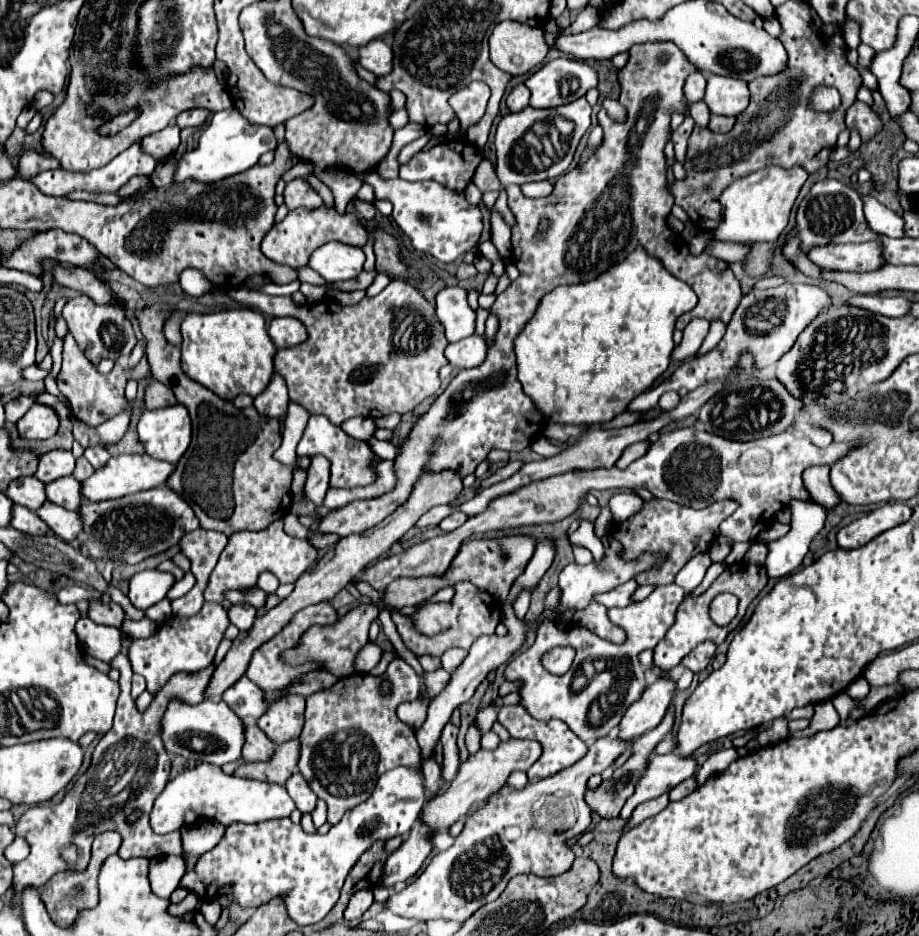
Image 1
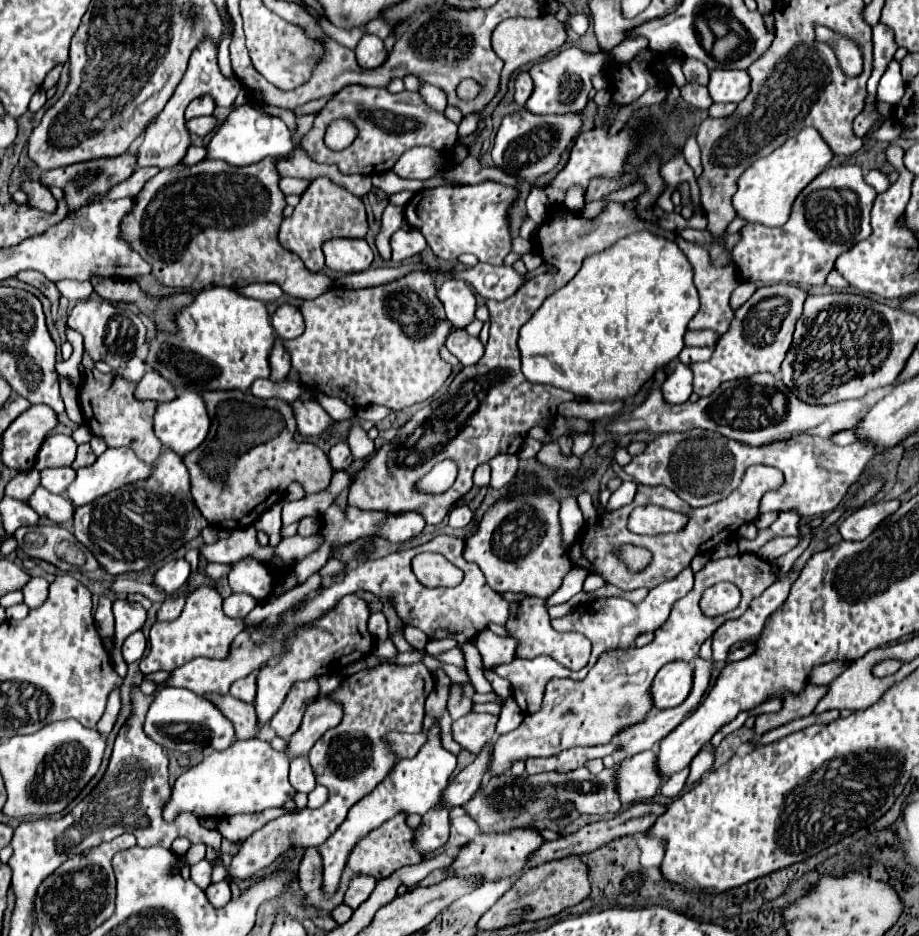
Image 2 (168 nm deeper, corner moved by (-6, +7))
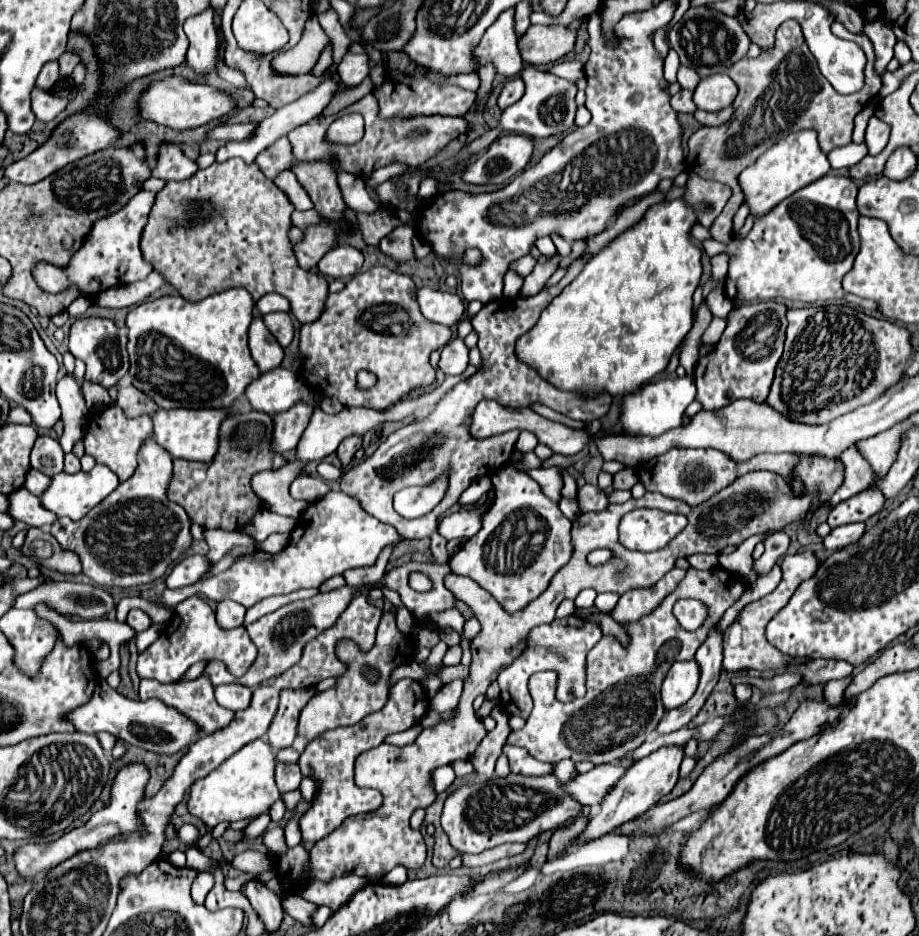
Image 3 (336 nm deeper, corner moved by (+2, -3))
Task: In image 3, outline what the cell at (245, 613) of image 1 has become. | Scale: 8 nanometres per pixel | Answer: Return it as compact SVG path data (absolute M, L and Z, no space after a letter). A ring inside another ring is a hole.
M224 600L218 602L216 608L216 622L220 628L238 628L244 624L244 614L246 608L234 600Z

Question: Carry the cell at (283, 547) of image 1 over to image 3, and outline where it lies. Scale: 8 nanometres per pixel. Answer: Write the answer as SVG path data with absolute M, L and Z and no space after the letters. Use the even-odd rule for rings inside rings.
M260 510L260 512L252 518L252 524L244 526L244 532L248 532L250 536L254 536L254 540L262 542L262 540L266 540L270 534L276 534L276 532L290 534L292 528L294 528L294 524L296 524L296 518L272 514L272 512L268 512L268 510Z

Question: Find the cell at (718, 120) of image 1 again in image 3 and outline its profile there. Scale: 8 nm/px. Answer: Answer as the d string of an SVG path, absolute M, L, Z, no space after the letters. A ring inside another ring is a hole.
M732 106L720 110L720 112L704 112L704 110L696 110L694 118L702 124L702 126L720 126L724 122L728 122L732 118Z

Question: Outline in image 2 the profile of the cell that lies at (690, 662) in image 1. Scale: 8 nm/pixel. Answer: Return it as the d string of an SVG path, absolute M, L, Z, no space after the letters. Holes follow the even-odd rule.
M794 570L788 576L784 576L782 580L776 580L768 590L764 590L762 596L752 600L750 608L740 618L724 622L714 632L714 640L712 640L714 656L712 658L716 662L724 662L730 648L736 642L756 642L760 638L768 616L784 604L784 600L788 598L790 586L798 578L798 574L800 574L800 570Z

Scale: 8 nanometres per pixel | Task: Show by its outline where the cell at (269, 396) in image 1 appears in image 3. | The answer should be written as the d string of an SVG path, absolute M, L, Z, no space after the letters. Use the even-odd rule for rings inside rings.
M254 318L248 336L250 336L252 358L262 374L266 374L272 368L278 368L282 364L284 350L280 348L280 344L276 344L276 338L268 332L268 328L264 328L262 318Z

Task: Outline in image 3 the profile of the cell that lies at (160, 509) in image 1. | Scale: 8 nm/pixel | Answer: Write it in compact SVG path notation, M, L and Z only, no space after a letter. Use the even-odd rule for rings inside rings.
M152 438L144 442L144 448L138 452L138 468L136 472L122 482L104 502L100 502L96 508L92 508L82 520L72 522L68 518L58 518L56 524L52 524L52 536L60 542L62 548L72 550L82 560L82 572L98 586L102 588L130 588L154 582L156 578L164 576L170 564L174 564L192 544L190 534L190 518L184 512L182 506L168 500L166 490L168 482L172 480L172 456L164 452Z

